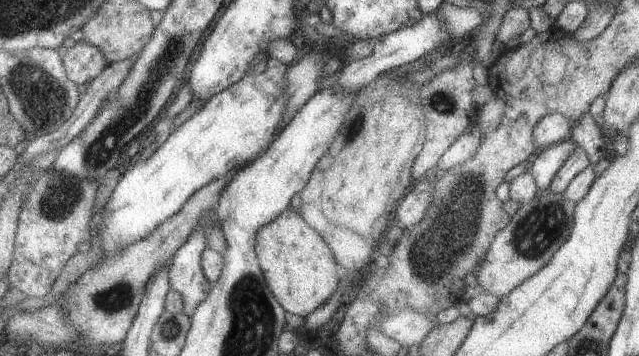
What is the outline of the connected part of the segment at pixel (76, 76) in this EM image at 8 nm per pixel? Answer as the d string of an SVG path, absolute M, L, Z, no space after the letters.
M85 39L66 52L64 62L69 77L79 85L89 85L111 65L107 54Z

